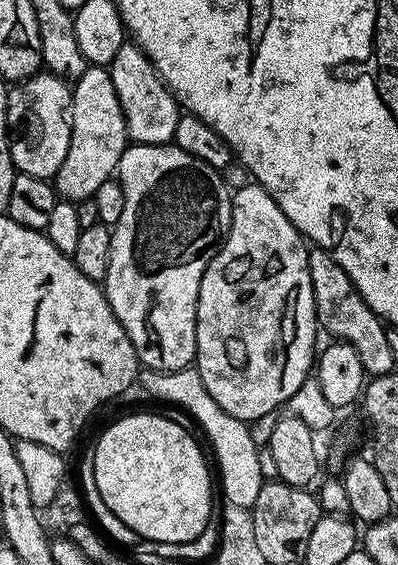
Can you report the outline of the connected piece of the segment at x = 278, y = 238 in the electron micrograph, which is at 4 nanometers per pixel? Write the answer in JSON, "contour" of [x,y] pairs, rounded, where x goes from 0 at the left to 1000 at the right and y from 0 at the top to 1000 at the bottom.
{"contour":[[[623,326],[583,338],[585,359],[580,361],[580,396],[565,419],[565,430],[550,439],[550,446],[520,467],[520,481],[510,481],[510,496],[500,503],[500,531],[495,533],[495,632],[490,635],[490,653],[510,673],[510,687],[530,694],[530,708],[570,729],[570,736],[590,736],[590,743],[618,750],[633,750],[661,736],[704,727],[724,713],[741,694],[751,694],[751,680],[761,680],[766,671],[779,667],[791,648],[791,621],[796,612],[796,554],[791,552],[791,531],[786,529],[786,512],[781,510],[781,481],[776,480],[779,437],[769,423],[756,419],[756,412],[711,382],[711,368],[681,354],[681,347],[658,329]]]}

